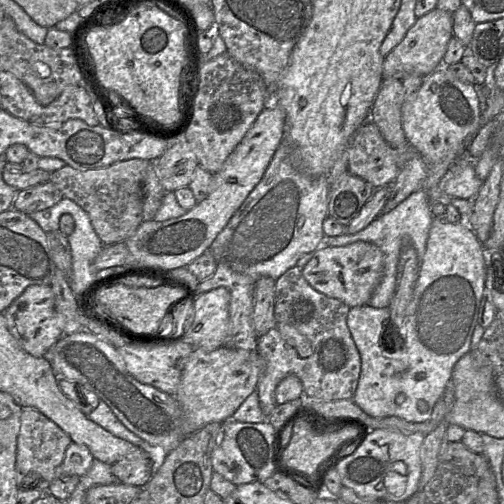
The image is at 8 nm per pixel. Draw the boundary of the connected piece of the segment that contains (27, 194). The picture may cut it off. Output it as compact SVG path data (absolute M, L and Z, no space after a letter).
M51 182L18 191L12 208L31 214L33 212L48 209L63 199L63 194Z

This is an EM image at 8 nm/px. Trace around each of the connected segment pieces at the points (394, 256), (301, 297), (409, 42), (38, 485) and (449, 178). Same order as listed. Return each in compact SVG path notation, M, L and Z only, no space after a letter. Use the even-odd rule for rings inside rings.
M418 190L410 194L405 200L385 214L380 214L366 228L356 234L344 233L339 236L324 236L320 247L339 247L348 244L364 241L378 246L384 255L383 273L380 282L373 291L368 302L368 306L374 308L389 307L396 290L397 265L403 239L409 239L417 252L417 256L422 261L429 236L429 230L433 222L434 215L431 212L428 190Z
M291 267L275 281L274 318L276 326L257 339L257 351L264 361L264 370L258 381L256 391L263 414L268 417L276 406L275 389L279 382L290 374L296 375L302 382L305 395L325 401L352 399L358 385L361 371L361 359L356 344L347 326L350 307L338 299L328 297L316 291L304 278L302 268ZM278 323L286 323L304 335L311 343L312 355L302 358L288 345L277 329Z
M435 7L417 18L403 40L384 58L383 79L418 75L426 77L442 65L449 41L453 38L453 14Z
M23 408L16 450L17 486L47 492L55 470L63 462L65 451L71 442L70 437L41 412Z
M462 157L439 182L439 187L450 197L475 198L484 181L475 172L475 160Z

